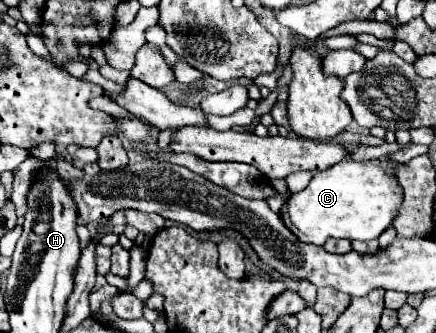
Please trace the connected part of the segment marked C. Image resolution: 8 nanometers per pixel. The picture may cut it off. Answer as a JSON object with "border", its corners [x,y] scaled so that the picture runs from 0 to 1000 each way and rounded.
{"border":[[[791,477],[745,514],[727,514],[695,574],[667,586],[658,610],[663,652],[649,646],[649,664],[681,718],[732,742],[755,712],[800,724],[865,718],[911,652],[929,598],[911,538],[915,502],[920,489],[901,477],[851,477],[833,489]]]}

